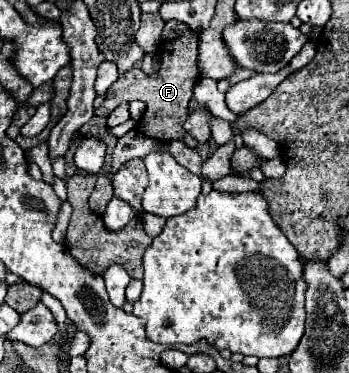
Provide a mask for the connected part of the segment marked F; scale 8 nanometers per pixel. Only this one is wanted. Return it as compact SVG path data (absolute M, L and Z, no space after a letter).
M186 31L184 37L166 41L160 47L160 59L162 67L156 75L146 75L142 69L134 67L126 73L122 73L106 91L106 99L100 105L100 109L94 109L94 115L98 117L108 117L110 111L114 109L114 103L130 103L134 99L142 99L146 103L146 111L140 119L140 133L158 139L162 143L168 141L184 141L188 147L196 147L198 143L184 131L184 119L190 113L188 103L192 99L192 87L198 81L198 67L196 67L196 57L198 57L198 35L194 31Z

